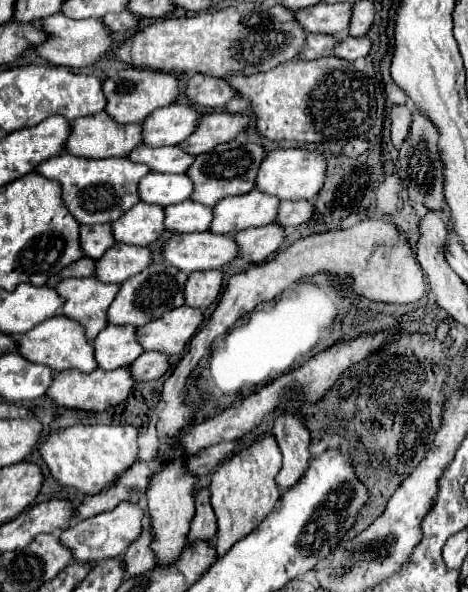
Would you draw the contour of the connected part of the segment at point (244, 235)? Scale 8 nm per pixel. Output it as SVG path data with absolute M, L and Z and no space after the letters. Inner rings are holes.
M267 224L259 228L247 228L235 232L233 240L237 244L237 256L253 264L267 260L283 242L283 228L277 224Z

